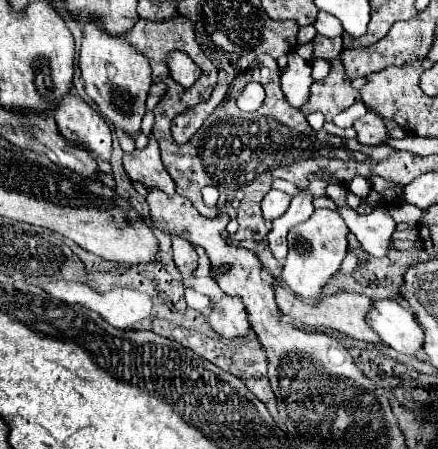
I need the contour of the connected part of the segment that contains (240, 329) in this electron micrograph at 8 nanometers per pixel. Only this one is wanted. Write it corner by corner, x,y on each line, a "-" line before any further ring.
224,295
220,301
214,303
214,307
206,319
212,325
212,329
224,339
248,337
248,333
252,329
240,297

